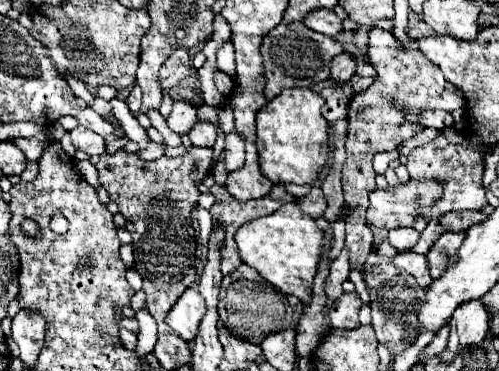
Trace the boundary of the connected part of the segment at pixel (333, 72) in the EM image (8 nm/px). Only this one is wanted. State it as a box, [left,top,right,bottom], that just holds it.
[330,54,354,84]

